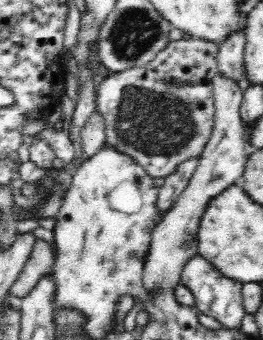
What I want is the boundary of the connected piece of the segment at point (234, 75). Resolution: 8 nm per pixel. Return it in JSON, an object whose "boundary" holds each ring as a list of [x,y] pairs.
{"boundary":[[[243,26],[233,29],[221,43],[218,49],[218,71],[225,77],[238,81],[244,72],[244,49],[246,32]]]}

